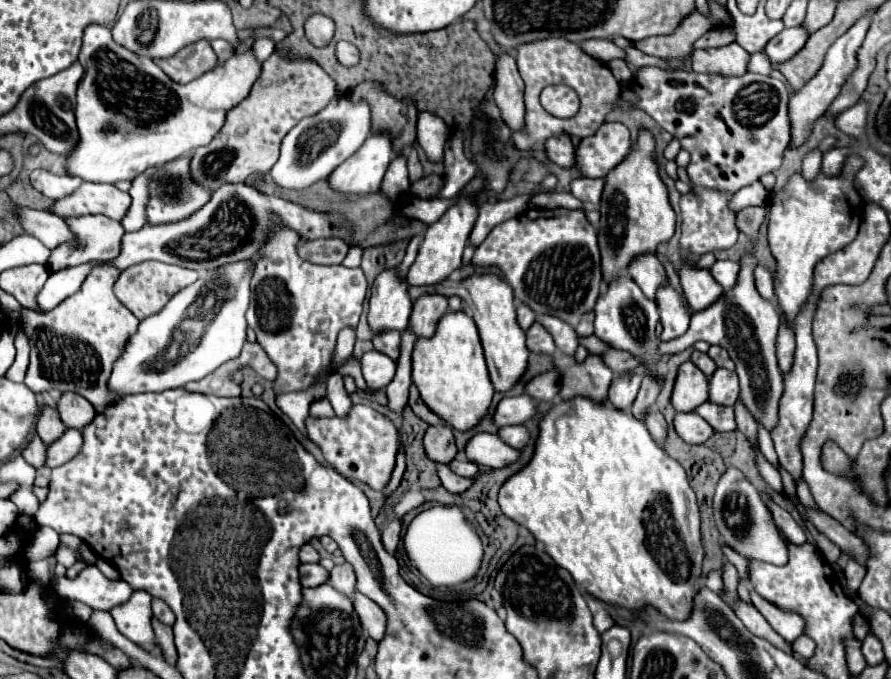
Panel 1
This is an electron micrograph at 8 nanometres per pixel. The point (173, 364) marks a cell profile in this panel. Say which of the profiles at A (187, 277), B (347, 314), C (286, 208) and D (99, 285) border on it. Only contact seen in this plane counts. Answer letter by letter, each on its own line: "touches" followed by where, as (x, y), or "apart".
A: touches (170, 299)
B: touches (249, 293)
C: touches (229, 262)
D: touches (118, 359)

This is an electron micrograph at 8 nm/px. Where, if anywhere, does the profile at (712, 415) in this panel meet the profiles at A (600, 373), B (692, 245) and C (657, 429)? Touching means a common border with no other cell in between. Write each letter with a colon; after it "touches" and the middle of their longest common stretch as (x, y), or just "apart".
A: apart
B: apart
C: apart

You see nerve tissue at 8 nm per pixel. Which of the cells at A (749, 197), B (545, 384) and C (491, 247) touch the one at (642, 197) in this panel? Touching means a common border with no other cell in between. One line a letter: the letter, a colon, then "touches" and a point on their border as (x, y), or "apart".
A: apart
B: apart
C: touches (600, 255)

